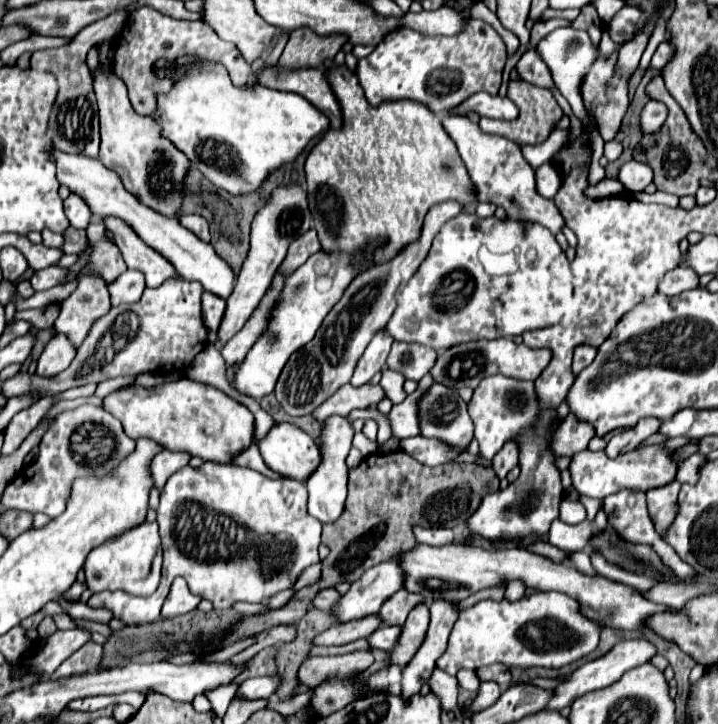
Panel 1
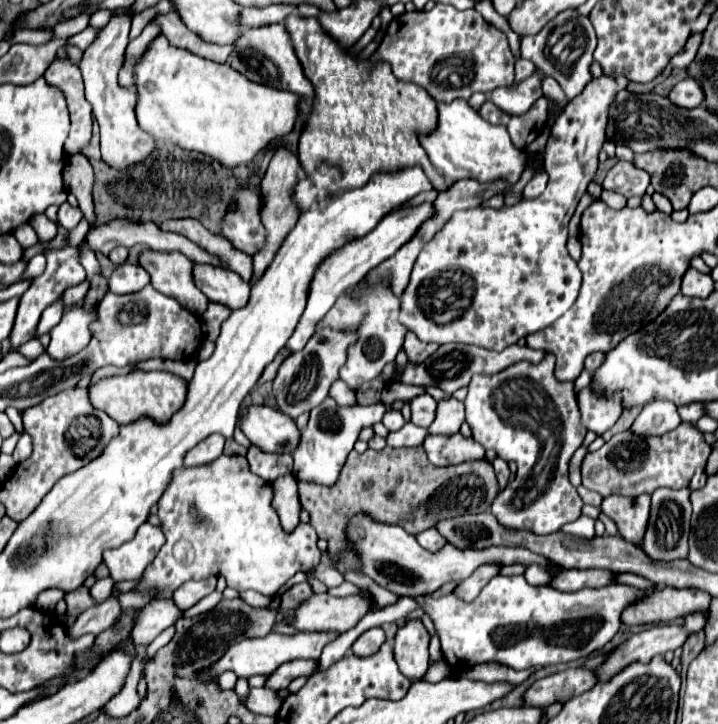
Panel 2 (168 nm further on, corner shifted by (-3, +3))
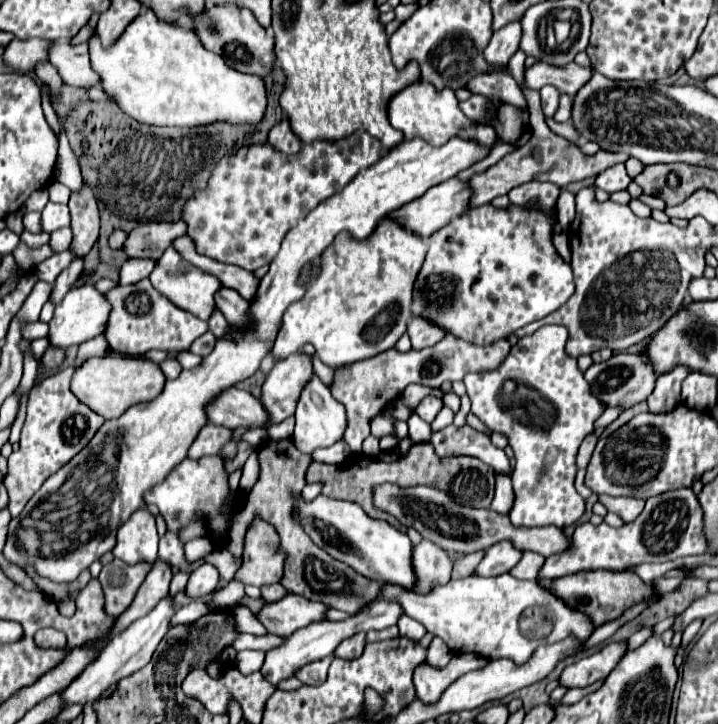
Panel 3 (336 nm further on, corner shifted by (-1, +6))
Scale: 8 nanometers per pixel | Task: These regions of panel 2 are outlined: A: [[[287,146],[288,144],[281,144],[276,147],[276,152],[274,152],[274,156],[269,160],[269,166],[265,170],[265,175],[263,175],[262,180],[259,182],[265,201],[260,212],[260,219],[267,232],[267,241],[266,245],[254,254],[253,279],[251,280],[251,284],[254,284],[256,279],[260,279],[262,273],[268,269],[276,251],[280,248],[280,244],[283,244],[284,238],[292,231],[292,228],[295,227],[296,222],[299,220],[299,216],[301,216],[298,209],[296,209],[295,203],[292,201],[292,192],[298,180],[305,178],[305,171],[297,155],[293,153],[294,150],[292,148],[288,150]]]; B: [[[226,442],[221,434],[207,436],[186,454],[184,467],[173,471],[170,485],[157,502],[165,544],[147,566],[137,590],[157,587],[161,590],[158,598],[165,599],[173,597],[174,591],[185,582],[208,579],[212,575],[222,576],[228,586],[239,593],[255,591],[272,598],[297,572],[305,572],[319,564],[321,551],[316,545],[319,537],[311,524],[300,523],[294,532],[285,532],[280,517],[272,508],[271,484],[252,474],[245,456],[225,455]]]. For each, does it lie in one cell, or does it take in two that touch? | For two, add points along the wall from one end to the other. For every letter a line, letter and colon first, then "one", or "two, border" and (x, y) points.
A: one
B: two, border (223, 454), (220, 454), (208, 463), (184, 467)

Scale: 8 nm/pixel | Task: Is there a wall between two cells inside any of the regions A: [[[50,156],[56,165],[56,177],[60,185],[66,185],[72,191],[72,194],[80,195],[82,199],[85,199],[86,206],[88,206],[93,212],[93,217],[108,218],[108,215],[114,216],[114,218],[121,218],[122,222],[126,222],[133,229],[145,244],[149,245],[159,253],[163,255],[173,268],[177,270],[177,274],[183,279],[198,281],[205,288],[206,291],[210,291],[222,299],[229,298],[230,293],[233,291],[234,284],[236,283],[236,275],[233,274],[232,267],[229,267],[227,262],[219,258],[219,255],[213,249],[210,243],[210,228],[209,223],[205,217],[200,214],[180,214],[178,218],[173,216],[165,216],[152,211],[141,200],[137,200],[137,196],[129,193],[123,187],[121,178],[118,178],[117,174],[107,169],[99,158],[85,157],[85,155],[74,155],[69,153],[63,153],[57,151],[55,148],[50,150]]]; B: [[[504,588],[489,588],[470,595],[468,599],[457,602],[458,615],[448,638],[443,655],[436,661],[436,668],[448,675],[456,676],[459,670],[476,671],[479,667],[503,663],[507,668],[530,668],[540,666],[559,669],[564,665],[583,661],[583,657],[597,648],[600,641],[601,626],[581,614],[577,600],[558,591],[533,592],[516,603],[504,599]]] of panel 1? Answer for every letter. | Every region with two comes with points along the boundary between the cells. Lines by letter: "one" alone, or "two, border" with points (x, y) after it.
A: two, border (178, 217), (178, 221), (183, 226), (191, 230), (203, 241), (209, 242)
B: two, border (503, 598), (498, 601), (491, 599), (480, 600), (460, 612)

